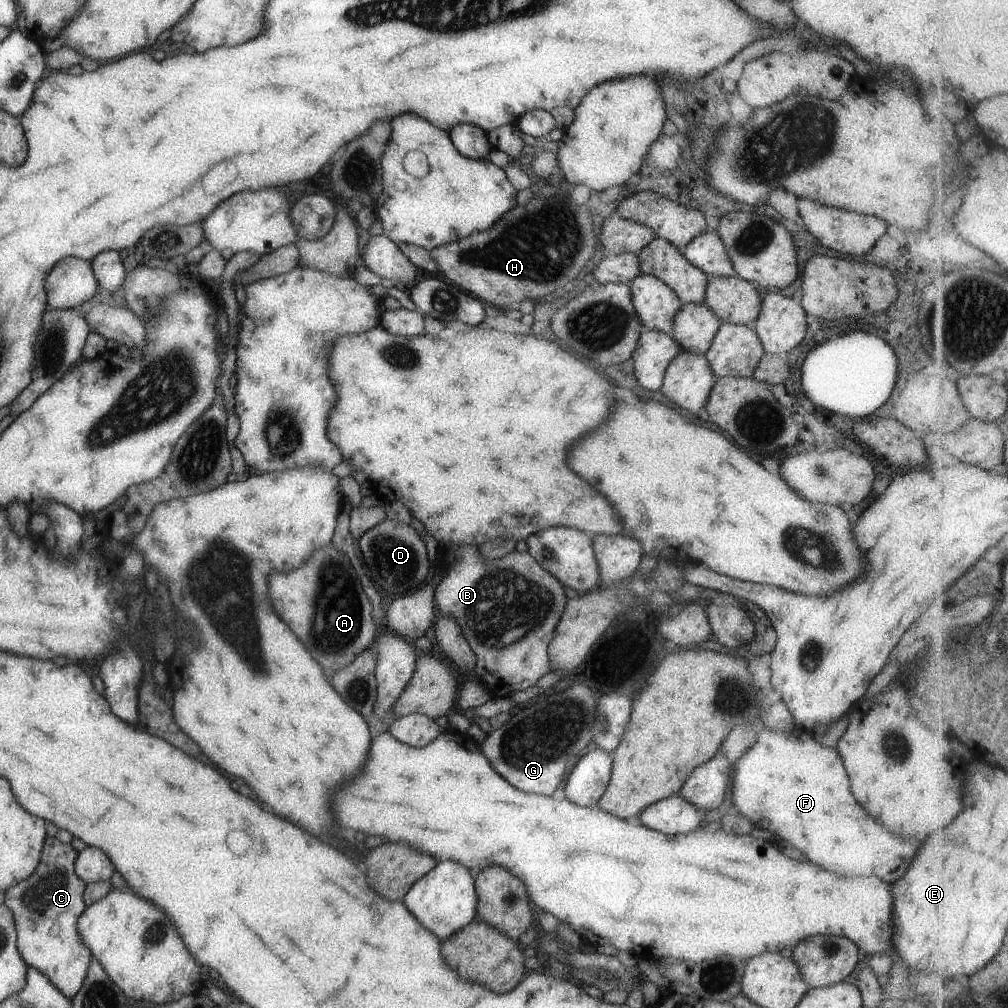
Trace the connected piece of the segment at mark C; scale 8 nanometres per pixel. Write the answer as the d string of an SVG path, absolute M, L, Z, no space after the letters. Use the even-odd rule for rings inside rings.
M45 837L36 870L6 889L2 903L15 918L16 945L25 965L43 973L45 979L69 1000L85 984L92 958L76 930L77 918L86 908L82 898L86 884L74 872L77 854L70 844L61 844L55 837Z

